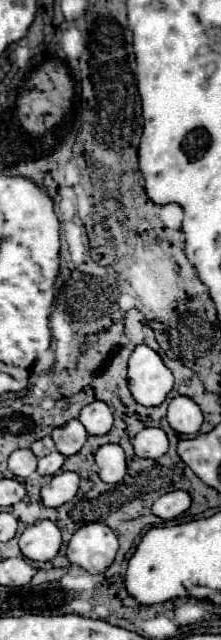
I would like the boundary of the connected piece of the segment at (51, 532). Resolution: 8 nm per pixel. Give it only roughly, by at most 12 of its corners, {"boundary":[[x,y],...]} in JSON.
{"boundary":[[52,520],[28,526],[20,550],[30,560],[48,562],[62,536]]}

